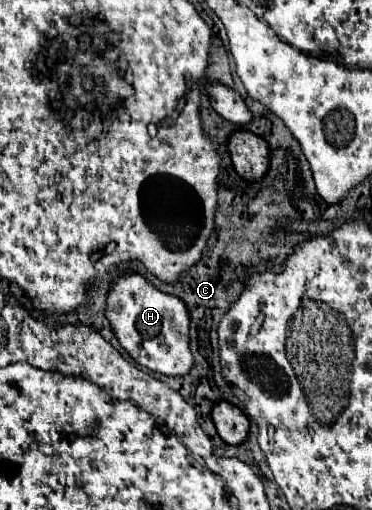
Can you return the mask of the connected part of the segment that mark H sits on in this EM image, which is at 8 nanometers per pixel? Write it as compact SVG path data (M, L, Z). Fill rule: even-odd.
M122 276L118 278L108 292L106 318L112 324L116 338L122 348L144 368L160 372L164 376L186 376L194 358L190 352L190 318L184 302L176 296L168 296L148 284L142 276Z

